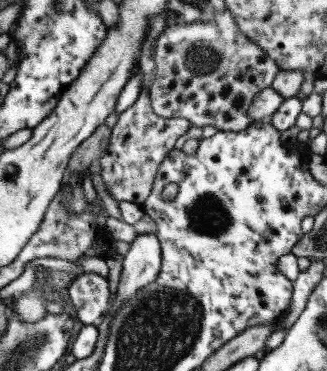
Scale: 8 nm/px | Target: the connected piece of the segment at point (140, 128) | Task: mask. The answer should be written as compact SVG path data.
M141 89L135 103L122 112L111 129L110 139L100 156L101 176L108 195L116 201L144 204L152 192L155 175L174 143L190 129L184 118L160 117L151 106L148 89Z

